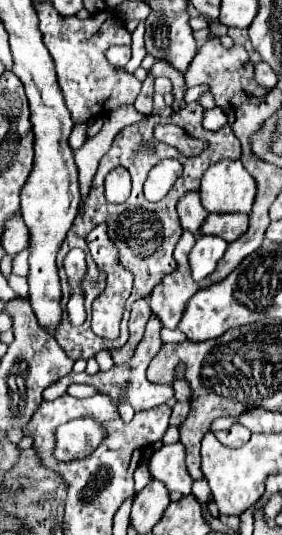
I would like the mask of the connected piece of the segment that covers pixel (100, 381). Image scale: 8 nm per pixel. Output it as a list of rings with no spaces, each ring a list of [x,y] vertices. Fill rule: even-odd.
[[[151,315],[149,323],[147,323],[147,327],[145,327],[145,335],[143,335],[143,339],[141,339],[141,345],[137,347],[137,351],[135,351],[135,355],[133,355],[133,359],[131,359],[129,363],[125,363],[125,365],[121,365],[121,367],[113,367],[111,371],[105,371],[105,373],[99,371],[99,373],[95,373],[95,375],[89,375],[89,373],[69,373],[69,375],[65,375],[65,379],[59,379],[59,381],[53,383],[51,387],[47,387],[47,389],[43,391],[43,399],[57,399],[57,397],[65,395],[67,389],[69,389],[69,385],[73,385],[73,383],[89,383],[89,385],[97,387],[101,393],[109,395],[113,401],[125,397],[133,407],[145,405],[143,409],[153,409],[153,407],[157,407],[157,405],[167,403],[167,401],[173,397],[173,387],[171,387],[171,385],[155,385],[155,383],[149,383],[147,377],[145,377],[147,367],[149,367],[149,363],[153,361],[153,355],[157,355],[159,347],[163,345],[163,341],[161,341],[161,329],[163,329],[163,327],[161,327],[161,321],[157,319],[157,315],[155,315],[155,317]]]

